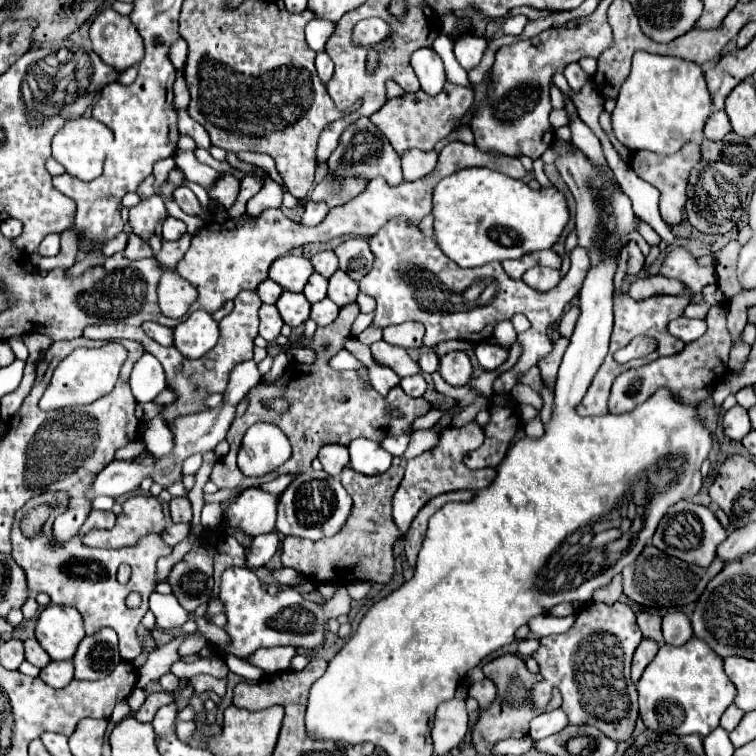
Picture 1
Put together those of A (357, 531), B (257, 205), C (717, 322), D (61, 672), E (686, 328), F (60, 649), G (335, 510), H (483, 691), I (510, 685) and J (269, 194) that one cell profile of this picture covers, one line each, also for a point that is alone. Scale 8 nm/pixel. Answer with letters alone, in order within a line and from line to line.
A
B J
C
D
E
F
G
H
I

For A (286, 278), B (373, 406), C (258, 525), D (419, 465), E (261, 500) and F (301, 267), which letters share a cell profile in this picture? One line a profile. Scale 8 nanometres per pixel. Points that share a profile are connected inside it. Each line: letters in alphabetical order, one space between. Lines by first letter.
A F
B
C E
D

